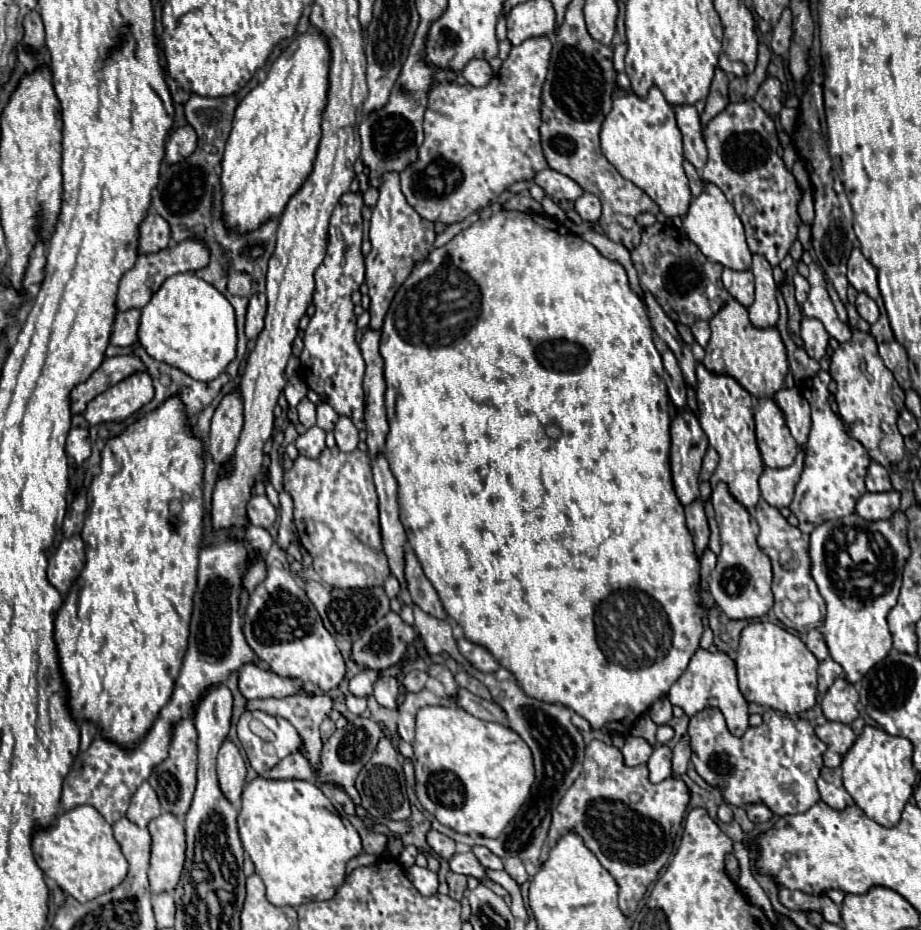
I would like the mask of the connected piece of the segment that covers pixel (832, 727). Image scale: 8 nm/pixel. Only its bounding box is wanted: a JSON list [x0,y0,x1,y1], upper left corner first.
[816,722,856,768]

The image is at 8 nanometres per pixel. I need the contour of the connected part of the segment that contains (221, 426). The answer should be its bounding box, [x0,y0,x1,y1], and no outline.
[208,390,244,466]

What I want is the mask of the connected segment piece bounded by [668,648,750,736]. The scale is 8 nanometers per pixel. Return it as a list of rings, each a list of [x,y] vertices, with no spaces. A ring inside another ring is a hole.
[[[698,650],[686,672],[676,680],[676,684],[668,692],[668,700],[672,706],[680,706],[686,716],[694,716],[696,712],[704,708],[718,708],[728,724],[728,730],[734,736],[742,736],[748,730],[748,702],[738,690],[738,680],[734,660],[730,660],[724,652],[708,652],[708,650]]]

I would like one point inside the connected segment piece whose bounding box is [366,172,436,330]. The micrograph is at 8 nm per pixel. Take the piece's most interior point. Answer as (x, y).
(400, 237)

